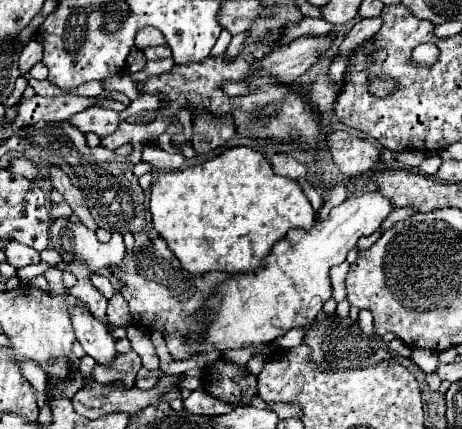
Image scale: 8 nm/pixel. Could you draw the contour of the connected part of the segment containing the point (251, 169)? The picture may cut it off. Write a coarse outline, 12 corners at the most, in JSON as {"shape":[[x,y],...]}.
{"shape":[[245,145],[157,175],[189,273],[259,271],[315,211]]}

